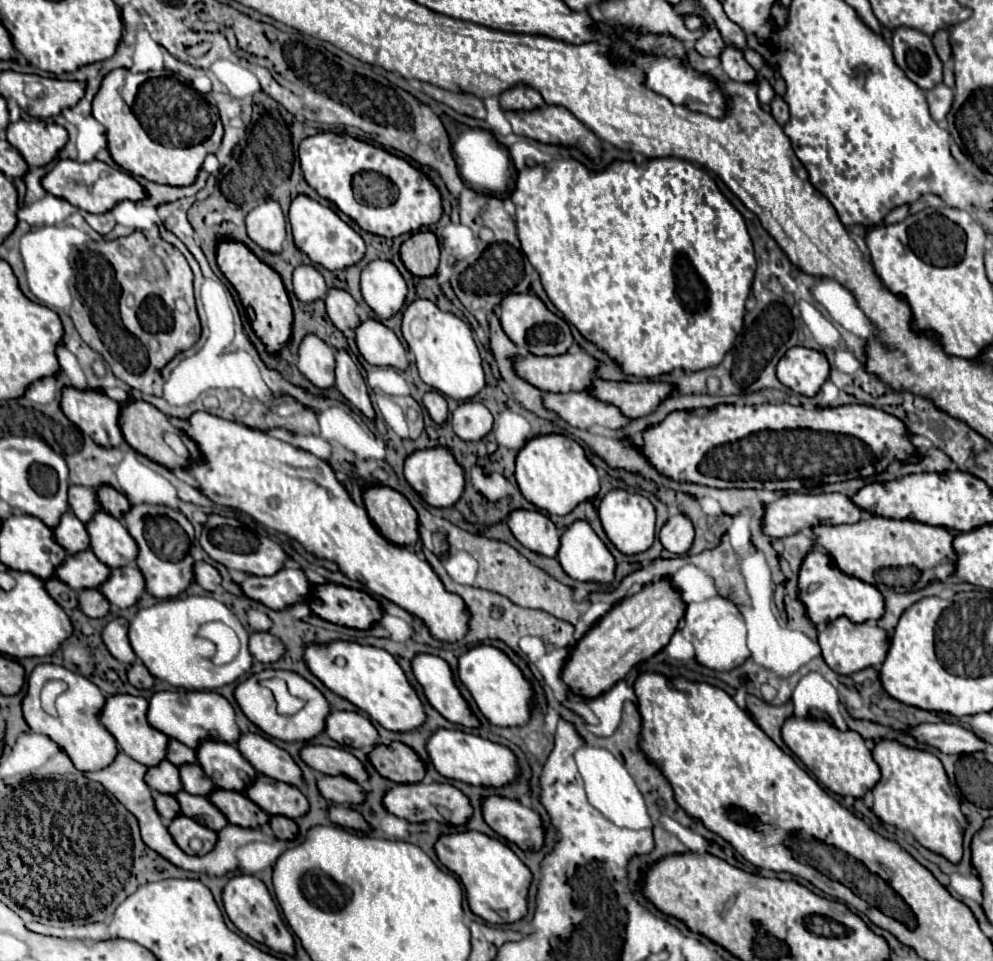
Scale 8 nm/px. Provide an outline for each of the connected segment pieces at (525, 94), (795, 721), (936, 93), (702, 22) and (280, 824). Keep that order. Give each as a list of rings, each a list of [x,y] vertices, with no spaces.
[[[516,86],[510,92],[504,92],[500,96],[500,108],[504,112],[528,112],[528,110],[536,110],[536,108],[544,108],[544,100],[542,96],[526,86]]]
[[[792,716],[782,726],[784,744],[792,750],[794,756],[802,760],[802,764],[834,794],[864,798],[876,782],[880,780],[880,768],[874,762],[870,750],[866,748],[860,734],[854,730],[842,732],[828,724],[826,720],[802,720]]]
[[[938,84],[938,88],[932,88],[930,92],[926,92],[926,100],[930,106],[930,114],[936,122],[946,120],[946,114],[952,108],[954,102],[954,92],[946,86],[946,84]]]
[[[690,14],[690,16],[686,16],[684,26],[688,30],[698,30],[698,28],[706,30],[706,18],[704,18],[704,14]]]
[[[270,816],[270,828],[278,840],[292,840],[298,834],[298,826],[286,816]]]

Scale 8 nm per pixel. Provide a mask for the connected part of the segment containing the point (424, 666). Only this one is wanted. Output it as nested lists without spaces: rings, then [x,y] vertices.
[[[416,654],[412,658],[412,674],[422,686],[430,706],[446,720],[462,726],[478,726],[468,702],[454,686],[454,678],[446,660],[432,654]]]

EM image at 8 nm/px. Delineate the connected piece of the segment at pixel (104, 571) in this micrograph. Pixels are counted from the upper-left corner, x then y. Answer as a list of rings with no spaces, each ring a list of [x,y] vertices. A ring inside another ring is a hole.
[[[84,550],[74,556],[66,556],[66,560],[56,568],[54,576],[72,590],[80,592],[84,588],[98,588],[110,576],[110,568],[106,568],[106,564],[102,564],[94,552]]]

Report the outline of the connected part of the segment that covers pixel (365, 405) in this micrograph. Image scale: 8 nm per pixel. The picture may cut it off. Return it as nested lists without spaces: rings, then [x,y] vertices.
[[[336,350],[336,388],[342,392],[342,396],[348,400],[350,406],[354,406],[366,418],[376,420],[376,412],[372,408],[362,374],[358,372],[352,358],[346,352],[338,350]]]

